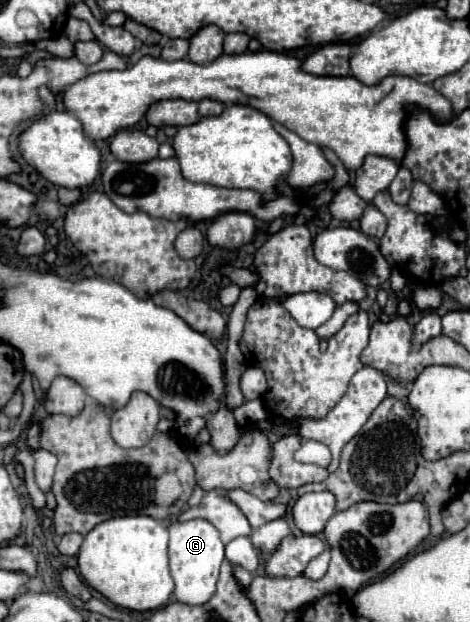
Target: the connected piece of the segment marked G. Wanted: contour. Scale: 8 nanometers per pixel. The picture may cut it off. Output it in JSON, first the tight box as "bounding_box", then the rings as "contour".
{"bounding_box":[169,519,223,605],"contour":[[[207,519],[175,521],[169,525],[169,567],[175,577],[175,599],[187,605],[199,605],[211,599],[223,561],[223,543],[219,531]]]}

